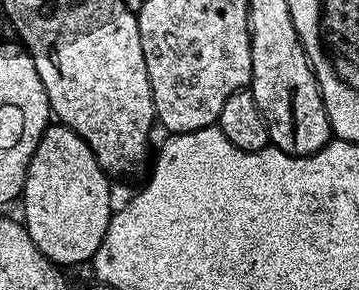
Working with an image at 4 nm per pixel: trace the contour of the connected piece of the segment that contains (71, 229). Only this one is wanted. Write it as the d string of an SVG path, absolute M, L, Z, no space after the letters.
M62 125L48 126L29 161L23 186L22 222L29 237L52 263L83 263L94 260L113 214L108 172L97 161L89 145Z

